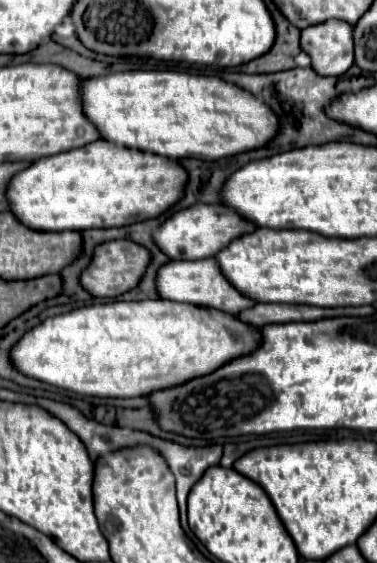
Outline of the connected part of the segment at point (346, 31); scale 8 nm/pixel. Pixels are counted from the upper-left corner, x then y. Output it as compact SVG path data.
M328 20L302 30L302 50L312 58L312 68L322 76L342 76L354 64L352 24Z

